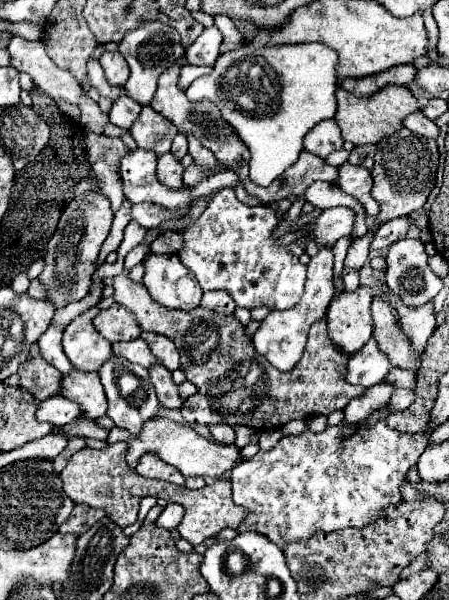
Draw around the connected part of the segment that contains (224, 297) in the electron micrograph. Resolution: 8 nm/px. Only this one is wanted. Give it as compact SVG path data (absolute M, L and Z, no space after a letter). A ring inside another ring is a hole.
M205 291L203 299L201 299L203 307L209 307L213 311L221 311L223 315L233 313L235 311L235 301L227 291Z

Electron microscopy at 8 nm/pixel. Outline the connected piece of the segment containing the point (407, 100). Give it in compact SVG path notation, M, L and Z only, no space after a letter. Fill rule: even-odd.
M385 87L385 91L379 91L377 95L371 95L371 99L357 99L355 95L349 95L347 91L337 91L337 113L335 119L341 127L343 139L351 141L353 145L369 145L379 143L383 137L399 131L403 127L403 121L407 115L421 111L419 101L413 97L413 93L407 87Z

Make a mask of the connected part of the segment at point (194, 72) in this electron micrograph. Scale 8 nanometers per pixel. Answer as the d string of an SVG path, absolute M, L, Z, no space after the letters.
M187 65L181 69L181 83L179 87L181 89L187 89L195 79L203 77L203 75L209 75L213 71L213 67L197 67L197 65Z

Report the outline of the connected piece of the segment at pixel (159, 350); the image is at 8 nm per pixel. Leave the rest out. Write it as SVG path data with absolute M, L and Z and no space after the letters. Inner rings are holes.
M141 333L141 337L149 343L153 355L159 355L161 363L169 369L169 371L175 371L179 369L179 353L173 345L173 341L165 335L159 335L159 333Z

